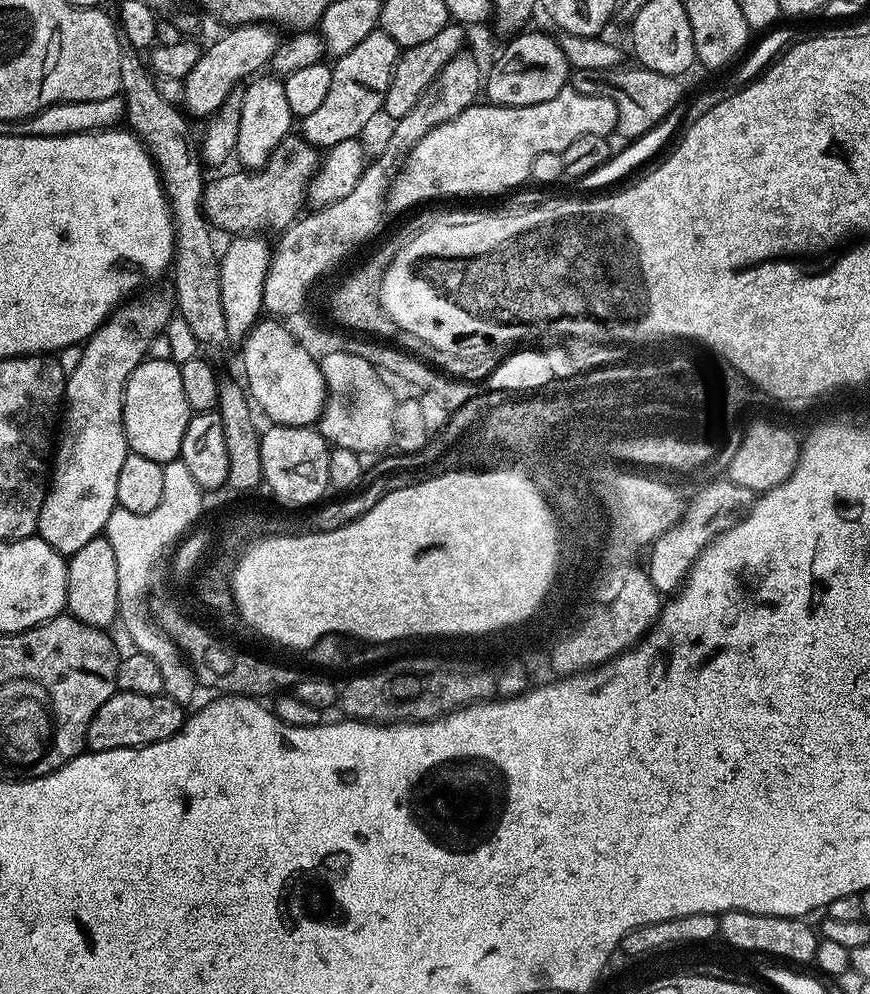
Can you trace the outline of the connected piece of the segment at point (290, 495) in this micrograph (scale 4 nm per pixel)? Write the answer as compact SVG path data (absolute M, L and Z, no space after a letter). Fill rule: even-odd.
M272 424L265 427L260 433L260 449L262 450L262 470L264 471L263 483L268 484L272 496L280 504L289 504L289 509L300 510L307 504L316 506L324 499L324 491L329 491L330 478L330 444L320 436L315 427L299 428L298 426L286 426L285 424Z

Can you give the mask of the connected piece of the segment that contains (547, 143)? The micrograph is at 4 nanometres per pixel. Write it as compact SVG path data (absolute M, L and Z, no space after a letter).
M566 86L557 96L534 106L514 106L507 108L501 104L477 102L470 105L458 118L434 126L409 150L392 187L388 190L387 207L396 212L404 212L423 200L436 200L439 196L488 196L491 192L504 192L507 188L516 188L530 177L530 166L534 158L547 152L564 152L570 142L586 134L598 134L611 137L617 131L618 106L608 96L582 94Z

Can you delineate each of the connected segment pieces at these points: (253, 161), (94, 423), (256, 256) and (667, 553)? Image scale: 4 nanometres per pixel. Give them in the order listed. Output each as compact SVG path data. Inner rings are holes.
M275 74L257 75L243 85L240 98L240 117L238 118L238 142L235 159L241 160L248 170L262 168L274 154L276 147L290 135L294 128L294 117L286 98L286 86L283 79Z
M152 292L149 296L145 294L137 295L135 298L129 299L120 305L107 322L96 331L92 336L91 342L84 344L84 353L82 354L82 362L78 362L78 370L67 373L64 381L64 399L62 401L62 428L64 424L64 433L59 433L58 443L54 448L54 463L50 468L50 487L46 498L42 502L42 510L38 514L38 526L36 527L40 539L44 540L51 546L55 552L59 552L61 556L67 558L73 556L78 550L82 550L82 546L86 546L86 542L90 542L95 536L101 535L108 527L108 519L112 512L117 511L116 491L118 490L118 474L122 471L122 462L126 462L126 458L130 455L128 447L128 439L124 436L124 419L122 418L122 406L124 405L124 391L126 390L126 382L130 378L130 374L138 367L142 361L149 355L148 352L152 348L152 343L165 331L168 321L174 316L174 304L171 299L168 300L160 292Z
M240 234L228 244L219 257L221 302L225 312L226 330L232 342L243 341L248 331L261 319L264 312L264 283L272 262L273 249L260 234Z
M720 478L718 482L714 482L704 487L692 500L689 499L687 508L685 509L681 519L677 524L673 525L659 537L648 548L648 564L646 563L646 571L651 582L661 594L675 593L684 582L685 577L688 575L689 570L693 566L693 562L696 560L698 554L702 549L714 539L719 536L728 528L732 528L735 521L738 519L744 519L747 516L749 510L751 510L755 504L756 494L752 490L746 489L746 487L738 486L737 483L732 482L727 478Z

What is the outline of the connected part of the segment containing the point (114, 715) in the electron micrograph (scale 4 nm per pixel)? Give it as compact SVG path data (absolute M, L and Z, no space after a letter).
M117 690L94 714L86 730L86 744L93 752L105 752L115 748L141 748L159 740L178 734L186 719L185 705L174 702L174 698L165 696L147 696L130 694Z

